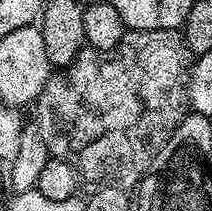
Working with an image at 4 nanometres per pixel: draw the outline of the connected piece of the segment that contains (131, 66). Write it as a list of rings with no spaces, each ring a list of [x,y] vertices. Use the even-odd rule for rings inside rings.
[[[129,29],[123,35],[123,39],[119,39],[119,47],[111,51],[85,47],[68,68],[54,72],[50,76],[49,82],[43,87],[35,102],[35,110],[37,109],[35,124],[43,131],[50,154],[71,163],[71,167],[77,169],[82,182],[89,184],[90,181],[93,187],[113,186],[129,191],[140,186],[141,179],[155,159],[155,155],[165,146],[167,139],[171,139],[175,127],[179,127],[179,123],[185,118],[189,109],[189,70],[193,68],[194,60],[195,54],[187,47],[184,32],[175,29]]]

